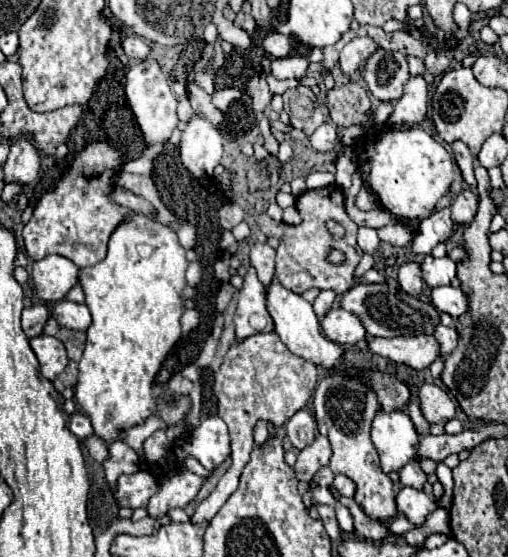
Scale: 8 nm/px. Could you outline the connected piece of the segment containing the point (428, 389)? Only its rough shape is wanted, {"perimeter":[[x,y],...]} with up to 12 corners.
{"perimeter":[[422,384],[418,400],[430,424],[456,416],[452,398],[436,384]]}

